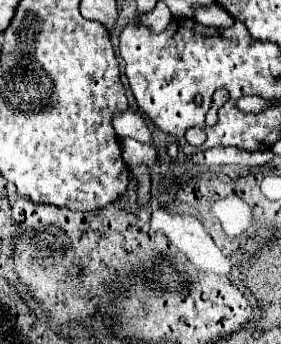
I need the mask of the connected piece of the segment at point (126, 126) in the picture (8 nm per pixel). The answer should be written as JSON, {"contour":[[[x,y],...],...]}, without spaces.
{"contour":[[[125,109],[121,113],[115,113],[113,129],[119,137],[131,137],[141,143],[153,143],[153,137],[145,125],[145,119],[133,109]]]}

